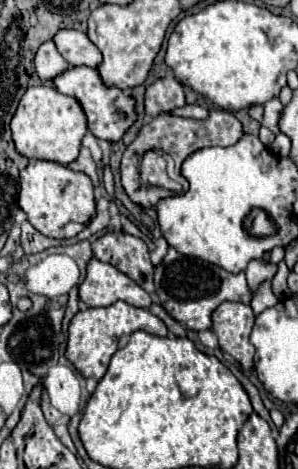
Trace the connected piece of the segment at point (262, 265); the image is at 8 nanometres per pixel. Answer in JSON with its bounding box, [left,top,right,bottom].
[246,260,278,294]

